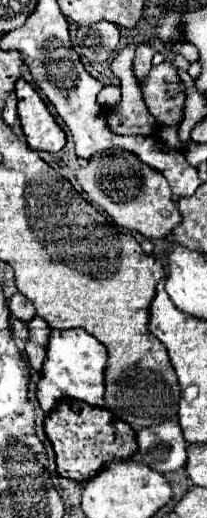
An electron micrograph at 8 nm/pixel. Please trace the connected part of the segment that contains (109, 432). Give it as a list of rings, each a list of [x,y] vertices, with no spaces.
[[[63,399],[45,417],[43,427],[57,457],[55,459],[57,473],[73,481],[85,481],[91,477],[91,473],[95,475],[109,461],[127,459],[137,451],[135,431],[125,421],[113,415],[113,425],[111,425],[111,411],[107,411],[105,407],[93,407],[89,403],[81,403],[77,399]]]

